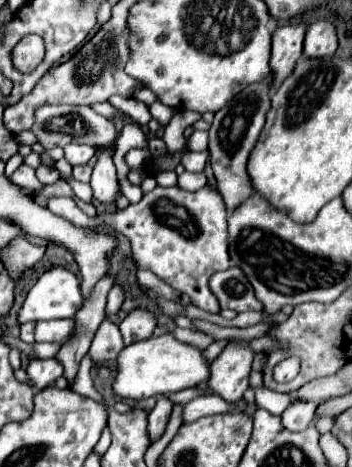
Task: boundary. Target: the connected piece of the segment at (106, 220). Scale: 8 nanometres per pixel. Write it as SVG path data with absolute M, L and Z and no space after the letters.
M157 185L151 193L145 193L139 203L125 209L105 211L95 217L85 215L69 197L49 197L47 209L59 217L75 221L77 225L113 227L117 233L131 239L133 257L141 269L155 273L173 289L187 293L193 299L193 305L219 313L219 303L211 289L207 289L209 277L229 267L227 209L219 191L203 187L195 193L187 193L179 187L165 189Z

